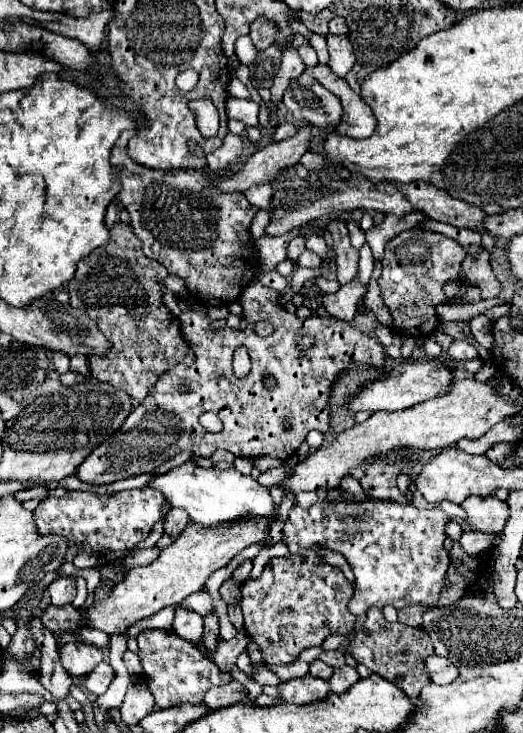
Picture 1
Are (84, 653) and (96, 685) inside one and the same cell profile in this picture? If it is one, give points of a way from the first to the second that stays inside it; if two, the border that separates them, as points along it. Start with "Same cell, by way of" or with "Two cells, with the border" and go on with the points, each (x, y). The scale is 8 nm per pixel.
Two cells, with the border (78, 680), (92, 673), (95, 667), (106, 659)

